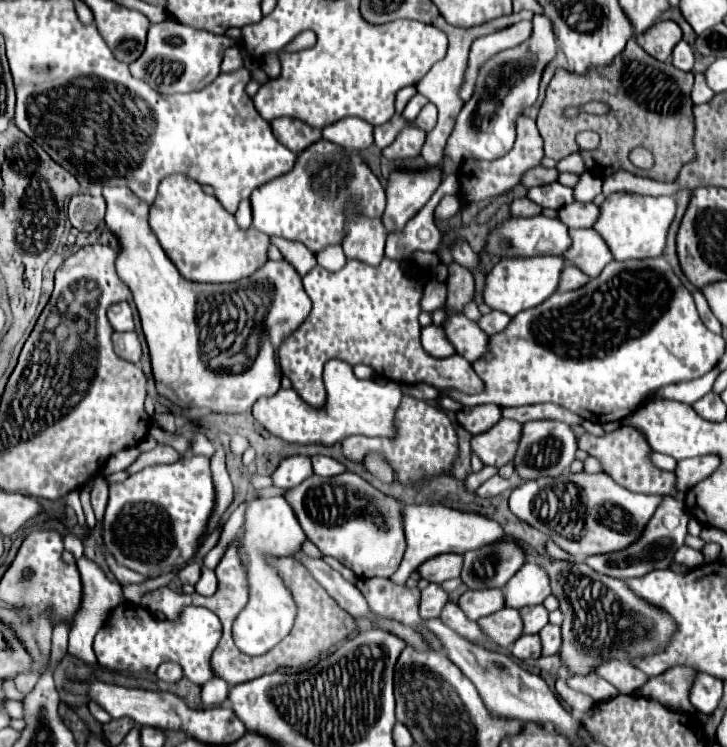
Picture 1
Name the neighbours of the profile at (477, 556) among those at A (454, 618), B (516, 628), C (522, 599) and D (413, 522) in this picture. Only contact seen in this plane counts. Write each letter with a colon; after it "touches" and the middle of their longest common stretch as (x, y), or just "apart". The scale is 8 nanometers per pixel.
A: apart
B: apart
C: touches (513, 575)
D: touches (485, 545)

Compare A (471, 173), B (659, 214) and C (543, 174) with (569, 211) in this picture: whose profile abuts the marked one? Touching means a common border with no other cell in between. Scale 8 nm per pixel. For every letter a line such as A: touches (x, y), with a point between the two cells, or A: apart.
A: apart
B: touches (597, 217)
C: apart

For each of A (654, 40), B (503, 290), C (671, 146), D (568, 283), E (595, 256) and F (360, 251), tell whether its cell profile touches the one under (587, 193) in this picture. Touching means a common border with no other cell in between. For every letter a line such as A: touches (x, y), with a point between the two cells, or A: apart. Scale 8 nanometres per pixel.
A: apart
B: apart
C: touches (594, 174)
D: apart
E: apart
F: apart

